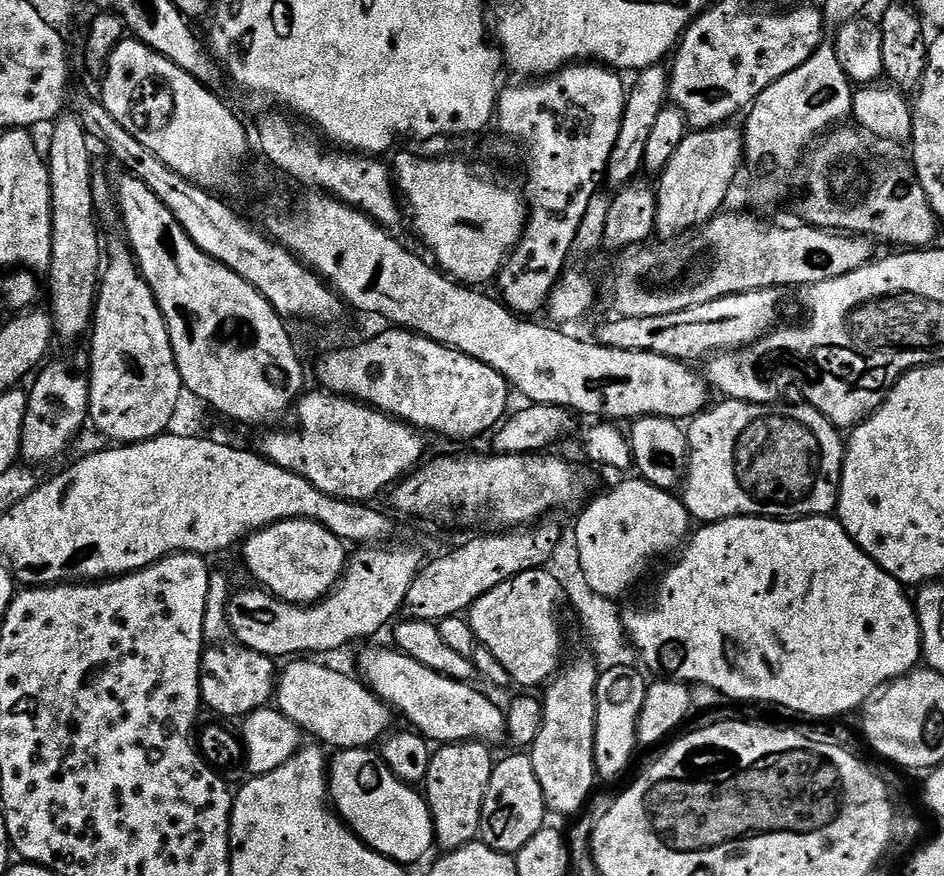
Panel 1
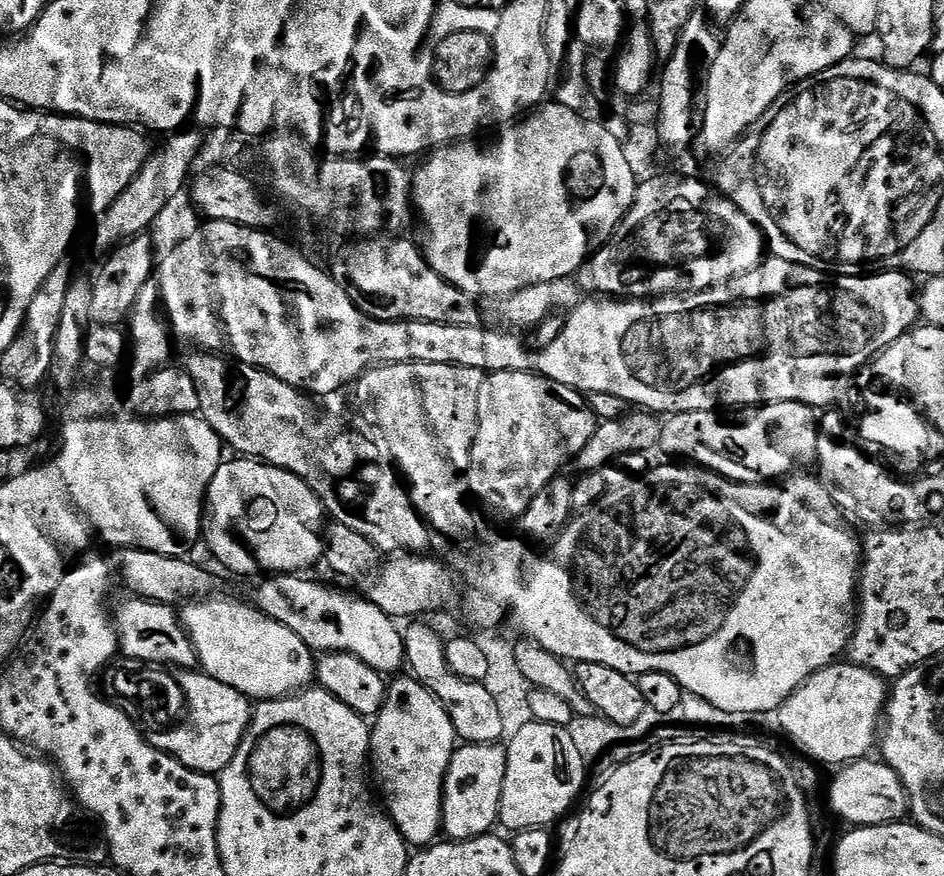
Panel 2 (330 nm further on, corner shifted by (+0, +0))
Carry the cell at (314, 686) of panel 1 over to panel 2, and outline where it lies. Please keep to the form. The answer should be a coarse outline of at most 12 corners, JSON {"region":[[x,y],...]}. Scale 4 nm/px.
{"region":[[251,603],[182,608],[199,667],[253,702],[311,685],[317,657]]}

